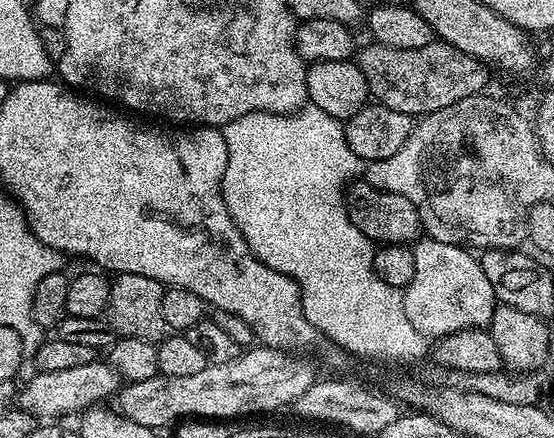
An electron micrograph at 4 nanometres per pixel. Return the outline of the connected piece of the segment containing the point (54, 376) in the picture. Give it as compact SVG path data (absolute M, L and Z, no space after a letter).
M104 360L82 364L82 368L65 368L58 372L41 370L33 375L25 386L19 387L18 406L38 420L60 420L56 418L64 418L67 414L79 415L89 406L111 399L122 385L120 375Z

